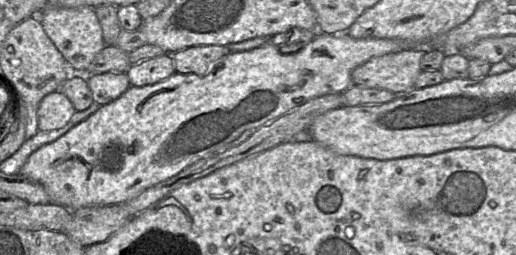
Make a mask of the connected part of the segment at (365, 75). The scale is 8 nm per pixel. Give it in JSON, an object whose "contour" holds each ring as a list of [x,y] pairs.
{"contour":[[[411,48],[401,52],[373,57],[355,68],[352,72],[352,83],[366,88],[379,88],[401,95],[415,88],[415,81],[421,73],[421,59],[427,48]]]}

